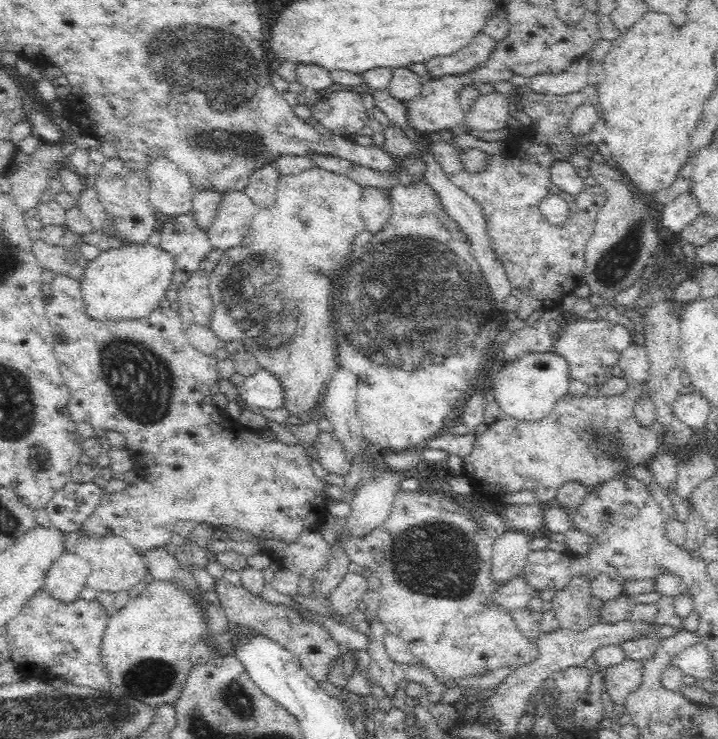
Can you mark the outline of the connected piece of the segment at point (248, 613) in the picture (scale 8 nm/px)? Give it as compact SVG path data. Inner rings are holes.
M215 579L213 589L219 597L219 605L225 611L230 624L253 628L282 647L287 648L306 669L309 676L316 682L324 682L328 679L330 666L337 661L340 656L338 643L332 639L330 633L320 625L316 619L306 620L298 610L291 607L268 602L242 586L232 585L226 579Z

